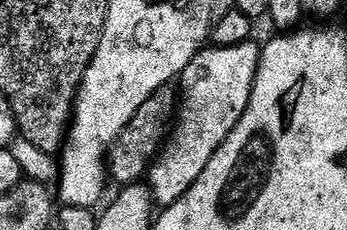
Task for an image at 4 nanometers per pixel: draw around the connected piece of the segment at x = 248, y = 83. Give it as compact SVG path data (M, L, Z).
M249 41L233 47L209 46L186 65L178 80L182 94L178 99L174 130L160 148L160 154L146 176L153 200L161 208L174 205L174 201L178 201L178 197L202 177L202 169L210 165L210 157L218 153L222 141L230 137L234 125L238 125L242 113L246 113L260 64L260 47L254 44Z

